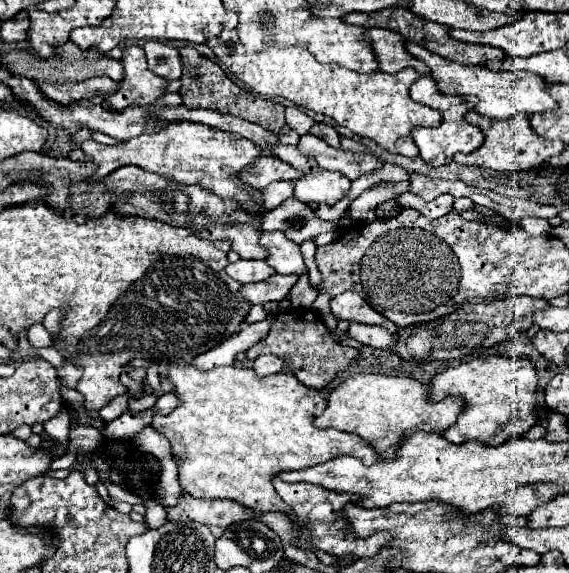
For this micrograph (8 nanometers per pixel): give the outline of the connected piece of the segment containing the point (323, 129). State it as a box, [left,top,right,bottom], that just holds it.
[310,123,340,147]

